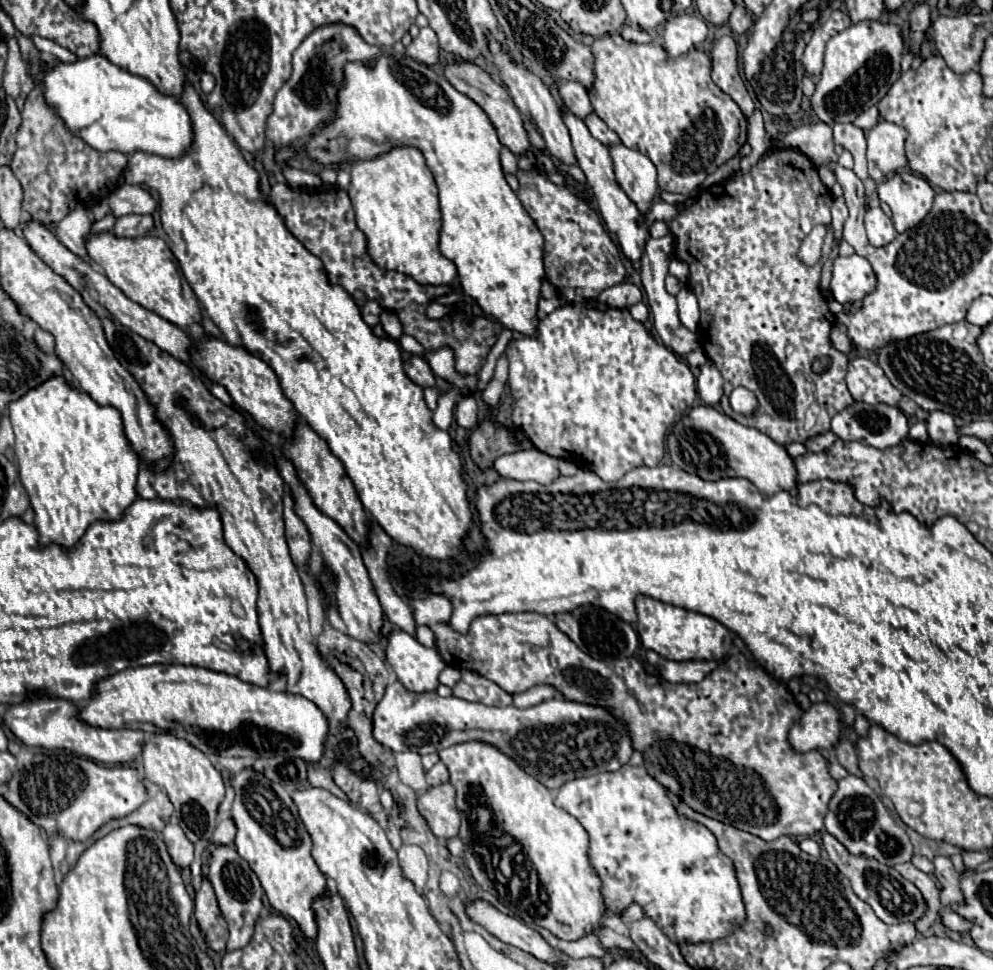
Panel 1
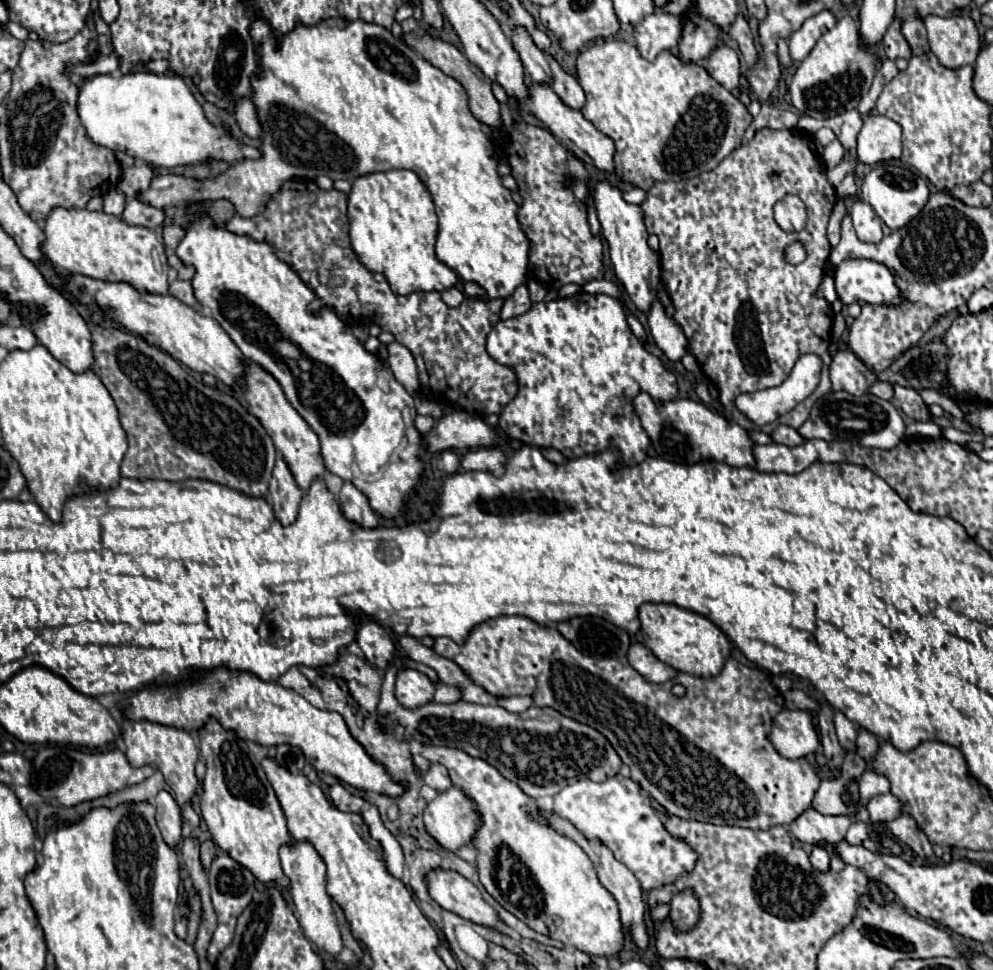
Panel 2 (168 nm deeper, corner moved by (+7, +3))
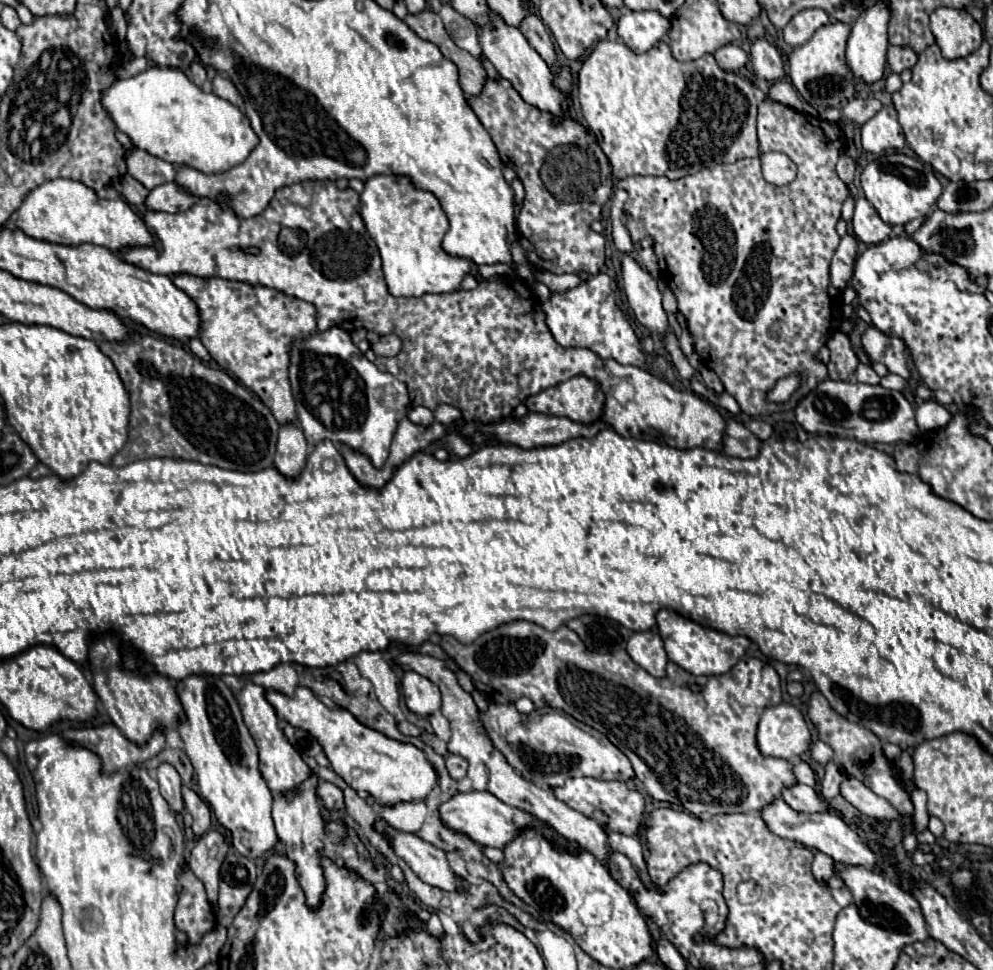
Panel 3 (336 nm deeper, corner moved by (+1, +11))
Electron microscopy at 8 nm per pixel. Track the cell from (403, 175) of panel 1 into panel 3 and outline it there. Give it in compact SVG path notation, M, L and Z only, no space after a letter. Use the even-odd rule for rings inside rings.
M375 175L365 181L365 189L359 195L359 205L363 223L381 253L387 287L395 297L421 297L425 293L451 293L459 289L463 277L469 273L469 261L451 257L441 249L441 239L449 229L449 221L433 193L415 187L405 175Z

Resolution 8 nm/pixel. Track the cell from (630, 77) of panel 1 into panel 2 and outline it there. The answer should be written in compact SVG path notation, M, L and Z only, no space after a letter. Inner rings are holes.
M625 41L595 43L577 57L577 81L585 91L583 117L615 143L613 173L639 189L647 189L657 181L691 179L715 169L723 157L741 145L743 133L753 121L739 97L715 83L701 65L681 63L671 51L661 51L655 61L647 61L635 51L635 45Z

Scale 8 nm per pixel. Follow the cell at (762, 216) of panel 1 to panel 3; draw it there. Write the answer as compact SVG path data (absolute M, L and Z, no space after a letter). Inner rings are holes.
M767 99L759 105L757 135L761 153L779 151L797 165L797 177L789 185L777 187L767 183L761 177L761 159L753 157L701 169L677 181L635 175L617 181L617 187L629 193L623 211L627 215L625 227L631 233L631 241L637 243L647 235L653 237L661 279L677 297L679 311L687 319L693 347L703 365L719 375L725 391L735 397L745 415L767 417L793 411L809 391L827 379L827 365L819 361L817 355L831 333L839 331L843 321L843 297L829 279L829 259L841 239L835 225L849 189L835 171L837 159L845 149L845 135L837 123L831 125L829 121ZM795 371L805 373L809 379L789 403L773 405L765 401L765 397L759 397L759 385L775 385L779 377Z

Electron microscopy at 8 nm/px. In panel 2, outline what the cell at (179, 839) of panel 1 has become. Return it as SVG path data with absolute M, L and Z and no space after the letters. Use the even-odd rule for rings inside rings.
M159 791L153 797L153 805L157 807L157 825L163 833L163 839L169 847L175 847L181 839L181 807L173 799L169 791Z

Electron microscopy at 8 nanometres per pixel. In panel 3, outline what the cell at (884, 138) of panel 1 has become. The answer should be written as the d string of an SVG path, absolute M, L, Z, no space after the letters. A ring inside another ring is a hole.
M883 107L861 127L861 143L863 149L869 153L905 147L905 135L893 107Z

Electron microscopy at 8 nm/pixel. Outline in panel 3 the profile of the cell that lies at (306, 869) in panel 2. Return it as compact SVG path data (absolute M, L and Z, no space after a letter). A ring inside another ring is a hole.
M313 773L301 785L299 793L293 793L289 797L275 797L275 801L273 801L273 821L275 821L279 841L285 845L285 855L289 859L293 859L293 863L297 867L297 879L301 883L301 889L305 891L307 905L313 909L321 907L321 899L325 893L325 873L321 867L323 847L325 847L323 845L325 825L323 825L319 803L317 803L315 787L317 787L317 775Z

